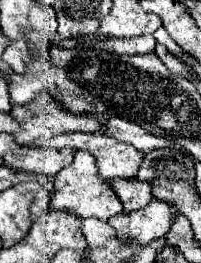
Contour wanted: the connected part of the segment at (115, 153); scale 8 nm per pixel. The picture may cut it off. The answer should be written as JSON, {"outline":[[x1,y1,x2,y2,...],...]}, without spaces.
{"outline":[[63,133,51,139,37,139,31,145,39,147,73,147,73,149,85,149,97,159,99,175,103,179,135,179,141,163,143,163,143,151,135,149,133,145,121,143,117,139,111,139,103,133]]}

